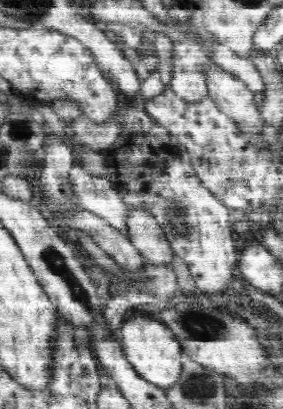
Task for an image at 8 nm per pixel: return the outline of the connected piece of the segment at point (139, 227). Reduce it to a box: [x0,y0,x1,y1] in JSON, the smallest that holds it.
[127,206,174,265]

